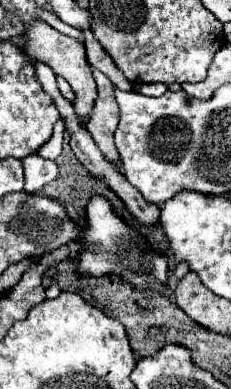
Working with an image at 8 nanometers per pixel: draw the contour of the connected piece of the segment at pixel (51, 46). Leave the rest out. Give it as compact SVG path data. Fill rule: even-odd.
M37 19L33 21L31 25L27 25L25 29L25 47L23 51L35 59L35 61L43 61L45 65L49 65L53 69L55 75L63 77L75 91L75 113L79 115L81 123L87 121L87 115L91 115L91 107L97 99L97 85L95 85L95 79L91 75L91 65L87 63L87 57L85 57L85 45L79 43L77 39L73 37L65 37L57 31L53 31L49 25L45 25L45 21Z

